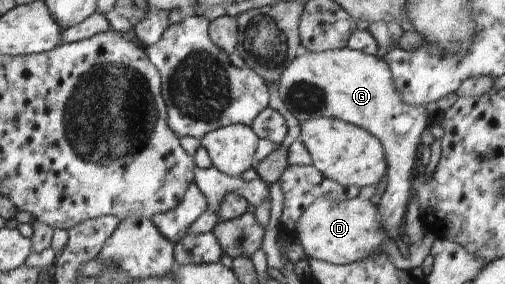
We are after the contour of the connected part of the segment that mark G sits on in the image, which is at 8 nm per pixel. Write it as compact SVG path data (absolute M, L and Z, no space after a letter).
M349 45L344 49L333 49L320 53L312 53L307 50L300 51L298 58L282 72L278 91L287 110L301 123L309 119L331 117L341 119L349 124L359 125L373 136L378 137L385 149L388 166L386 172L387 188L385 188L379 202L379 208L382 212L382 227L387 238L397 239L399 228L401 228L401 218L407 210L409 198L412 198L413 183L411 182L411 176L413 176L413 166L415 166L415 160L417 160L417 146L421 142L423 130L427 128L427 110L425 110L425 107L403 102L393 73L390 71L390 65L386 61L377 58L376 55L371 56L365 54L365 52L353 50Z

